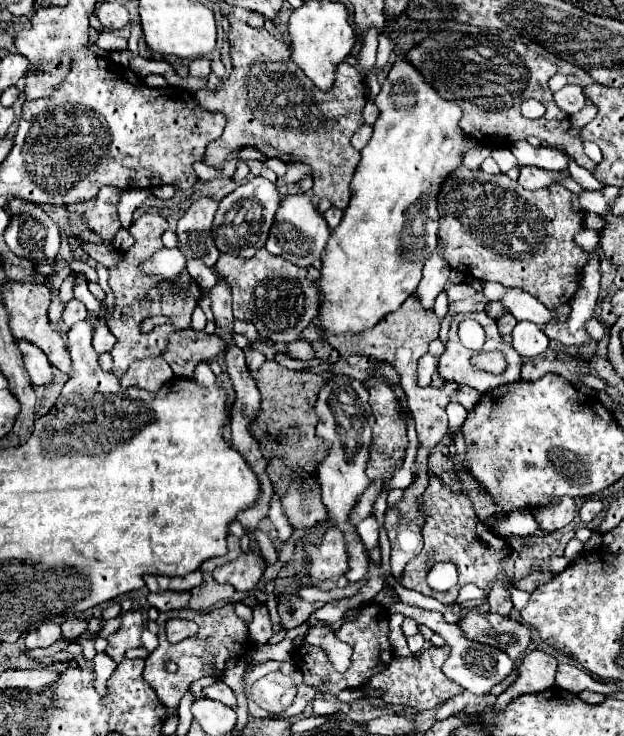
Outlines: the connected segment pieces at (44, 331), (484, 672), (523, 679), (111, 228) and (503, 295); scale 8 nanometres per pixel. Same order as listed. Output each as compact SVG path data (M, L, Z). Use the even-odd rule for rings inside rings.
M7 281L5 289L3 289L3 297L5 297L5 307L9 311L9 317L11 317L9 323L11 323L11 333L15 335L15 339L23 339L23 341L37 345L47 355L51 365L55 365L61 373L69 375L71 373L71 355L67 351L65 337L61 331L55 331L51 327L49 317L47 317L49 303L51 303L51 291L47 289L47 285Z
M401 601L393 603L393 605L389 607L389 611L399 611L399 613L403 613L403 615L415 619L419 625L427 625L429 629L433 629L435 633L439 633L439 635L447 641L447 645L451 647L451 655L449 655L449 659L447 659L445 665L443 665L443 673L445 673L451 681L455 681L457 685L461 685L463 689L467 689L467 691L471 691L471 693L475 693L475 695L485 695L485 693L489 693L489 691L493 689L493 685L501 683L501 681L513 671L513 661L509 659L507 653L503 653L503 651L499 651L499 649L495 649L495 647L491 647L491 645L483 645L483 643L469 641L469 639L463 635L463 631L457 627L457 623L447 623L447 621L443 619L443 615L437 613L437 611L425 611L425 609L419 609L419 607L403 605Z
M539 649L527 653L521 667L519 667L517 681L505 693L501 693L497 697L497 703L493 705L493 713L503 711L519 695L541 693L541 691L551 689L555 683L555 673L557 673L557 659L555 657L551 657Z
M113 185L101 187L95 207L85 213L87 227L91 231L97 231L109 243L113 241L115 233L121 229L121 221L117 215L117 203L119 203L121 193L123 193L123 189L113 187Z
M483 281L483 295L487 297L487 301L501 301L517 321L527 319L537 325L545 325L553 317L553 313L547 311L545 305L539 303L539 299L533 299L531 293L519 287L503 287L495 281Z

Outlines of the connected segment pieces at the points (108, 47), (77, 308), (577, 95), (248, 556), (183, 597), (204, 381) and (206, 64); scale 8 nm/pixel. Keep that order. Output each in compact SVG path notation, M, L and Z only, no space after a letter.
M103 31L99 35L99 39L95 41L95 45L103 51L123 51L127 49L127 39L115 35L115 33L109 33L109 31Z
M71 299L71 301L67 303L65 311L63 311L63 323L65 323L67 327L73 327L75 323L83 321L85 317L87 317L87 309L85 309L85 305L83 305L81 301Z
M567 83L563 89L554 93L554 100L557 106L568 115L575 114L585 107L583 89L573 83Z
M253 551L243 553L239 559L225 563L215 569L215 579L219 583L229 583L237 591L251 591L265 571L265 561Z
M157 591L149 593L147 601L157 611L173 611L173 609L185 609L189 607L191 593L189 591Z
M203 361L203 363L199 363L199 365L195 367L193 381L197 381L199 385L211 385L211 383L217 381L217 377L213 375L213 371L211 371L211 367L209 367L207 361Z
M193 59L189 63L189 77L209 77L211 61L209 59Z

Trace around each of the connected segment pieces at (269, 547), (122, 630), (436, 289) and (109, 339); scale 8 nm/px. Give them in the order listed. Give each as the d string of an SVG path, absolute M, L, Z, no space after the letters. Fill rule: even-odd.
M251 528L249 531L253 533L253 539L259 543L260 552L262 552L261 555L265 559L267 565L274 564L278 559L278 553L276 553L277 551L270 538L258 528Z
M131 609L127 613L119 615L121 625L119 629L107 637L109 645L105 649L105 653L115 661L121 663L125 657L127 649L133 647L141 647L141 631L143 631L143 623L145 623L145 611L143 609Z
M439 241L435 251L431 253L431 259L427 259L423 267L423 279L415 291L425 309L433 309L435 297L443 291L449 271L451 271L451 267L447 267L447 261L443 259L441 253L443 253L443 241Z
M99 320L95 321L94 327L95 333L92 340L93 348L98 354L110 352L116 343L115 337L107 326L101 324Z

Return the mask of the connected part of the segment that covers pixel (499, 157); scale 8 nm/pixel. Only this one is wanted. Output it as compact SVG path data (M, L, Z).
M494 148L490 156L498 163L502 173L506 173L511 167L519 167L515 155L507 148Z

